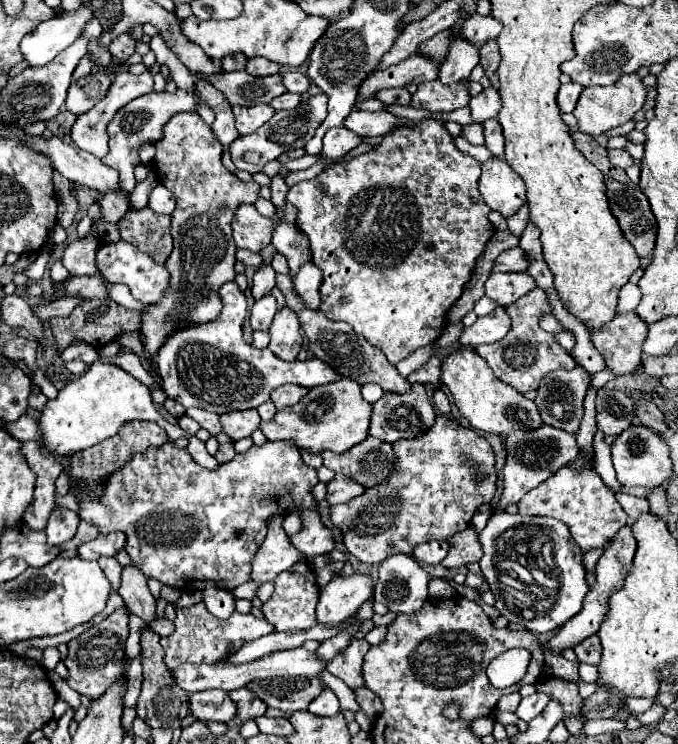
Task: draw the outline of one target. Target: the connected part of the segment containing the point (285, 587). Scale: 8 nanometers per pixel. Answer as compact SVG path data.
M301 559L289 569L287 573L281 573L275 579L275 593L269 601L263 603L261 611L265 619L275 627L275 631L293 631L293 629L309 629L317 625L315 607L319 601L319 587L315 581L315 573L311 569L311 563L307 559Z

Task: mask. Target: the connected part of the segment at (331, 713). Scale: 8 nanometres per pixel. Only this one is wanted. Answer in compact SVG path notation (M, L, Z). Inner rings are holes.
M325 689L315 701L311 701L307 711L317 717L335 717L341 713L341 707L339 707L337 695L331 689Z

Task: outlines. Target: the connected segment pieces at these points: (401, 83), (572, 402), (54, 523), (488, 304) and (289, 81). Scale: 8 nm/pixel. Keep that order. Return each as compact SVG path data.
M411 55L407 57L407 61L401 61L383 71L371 73L371 77L367 77L367 81L363 81L359 89L357 103L365 99L375 99L377 93L383 89L395 89L395 87L407 87L411 83L419 85L425 81L435 81L437 73L439 73L437 65L431 65L431 61L423 61L423 57L419 55Z
M575 367L571 371L549 373L535 397L535 405L545 425L577 433L583 419L583 399L589 385L589 375Z
M57 507L51 513L49 523L45 527L47 543L49 545L63 545L65 541L73 539L73 535L77 533L77 525L79 525L79 517L75 511L65 509L65 507Z
M481 297L481 299L475 303L475 309L473 309L473 311L475 311L479 317L483 317L483 315L489 315L495 307L497 307L497 305L495 305L489 297Z
M285 71L285 73L283 73L283 85L287 87L287 91L301 95L301 93L309 91L311 81L309 81L309 77L307 77L305 73L301 73L301 71Z

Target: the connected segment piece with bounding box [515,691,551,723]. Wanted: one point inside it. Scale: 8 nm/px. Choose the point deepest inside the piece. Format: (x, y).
(530, 707)

